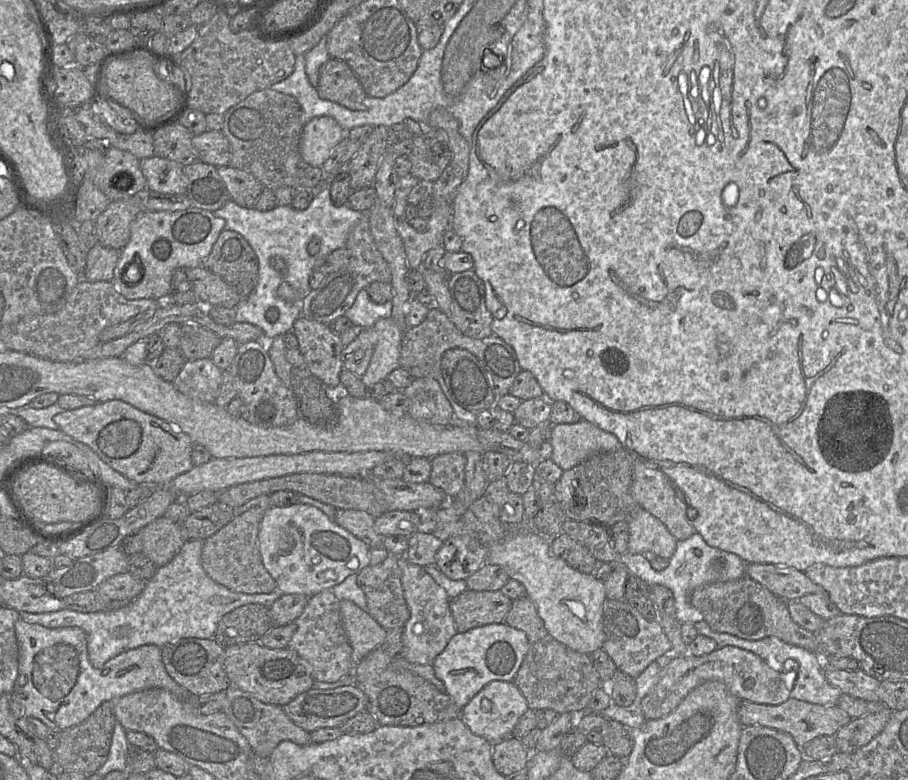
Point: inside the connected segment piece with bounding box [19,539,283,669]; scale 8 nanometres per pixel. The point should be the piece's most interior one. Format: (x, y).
(180, 601)

